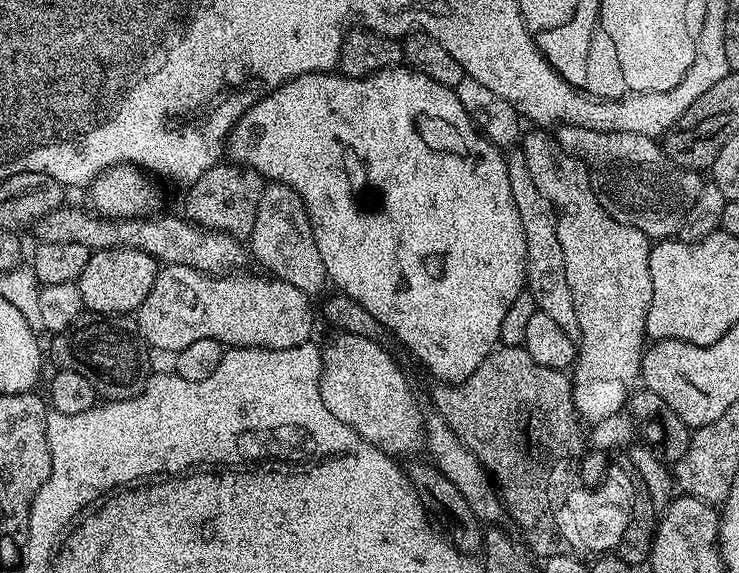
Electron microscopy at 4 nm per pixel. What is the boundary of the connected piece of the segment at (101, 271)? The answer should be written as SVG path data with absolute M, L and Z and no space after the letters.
M102 248L89 255L79 278L82 302L90 312L132 314L146 302L146 294L154 287L161 265L150 254L133 248Z

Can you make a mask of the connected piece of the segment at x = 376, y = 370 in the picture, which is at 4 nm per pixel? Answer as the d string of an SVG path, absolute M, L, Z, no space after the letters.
M343 330L337 331L335 335L328 345L323 345L320 354L322 362L320 397L322 402L326 402L326 410L330 410L330 414L334 414L338 422L353 428L363 440L370 442L390 457L408 456L419 448L421 451L426 444L424 434L426 416L425 413L420 413L420 408L416 405L416 396L412 393L403 370L396 365L395 358L383 348L385 345L379 340L371 340Z

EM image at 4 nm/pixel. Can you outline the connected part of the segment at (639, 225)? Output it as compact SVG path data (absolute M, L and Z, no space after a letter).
M563 123L555 129L556 141L574 158L588 167L590 186L606 214L626 226L642 230L649 238L672 238L680 231L680 224L686 218L694 198L698 198L702 183L701 173L696 170L679 168L664 152L663 147L653 137L629 132L603 132L586 130L582 126Z

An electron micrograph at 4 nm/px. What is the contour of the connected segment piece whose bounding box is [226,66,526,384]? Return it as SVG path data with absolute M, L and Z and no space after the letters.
M407 66L387 68L362 78L327 72L295 76L269 92L257 104L250 106L242 118L238 118L226 141L226 156L229 161L244 164L260 173L265 181L285 184L295 190L308 211L314 242L318 246L318 254L322 254L322 266L326 266L326 274L334 288L336 284L335 291L374 314L385 330L391 335L393 332L437 376L437 381L458 384L470 378L492 349L500 344L502 318L506 318L506 310L514 306L514 298L518 298L518 294L526 288L526 238L522 234L522 222L518 222L514 194L510 194L505 153L495 148L473 123L453 89Z

